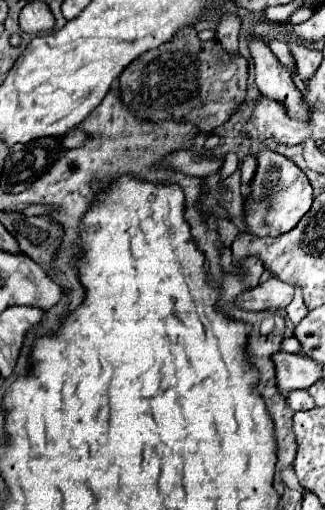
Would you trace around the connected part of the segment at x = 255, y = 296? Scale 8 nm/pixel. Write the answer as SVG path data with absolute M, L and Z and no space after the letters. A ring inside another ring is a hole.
M272 277L262 285L244 291L240 297L236 297L234 305L244 311L264 311L270 307L286 309L292 297L294 297L294 289L288 283Z

